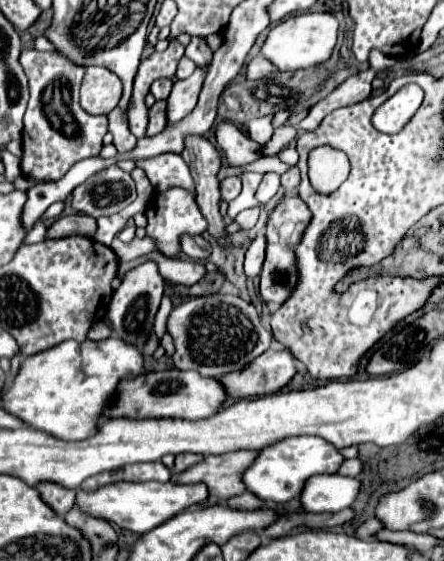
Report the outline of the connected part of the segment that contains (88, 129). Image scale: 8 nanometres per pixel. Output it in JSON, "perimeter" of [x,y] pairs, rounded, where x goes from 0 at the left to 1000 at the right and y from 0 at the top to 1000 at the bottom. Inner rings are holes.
{"perimeter":[[[61,87],[47,94],[47,116],[65,141],[70,176],[56,201],[52,230],[52,283],[47,301],[61,316],[124,323],[164,298],[164,291],[214,280],[227,269],[241,237],[236,205],[200,205],[178,187],[178,155],[187,144],[187,119],[151,109],[133,94],[92,94]]]}

